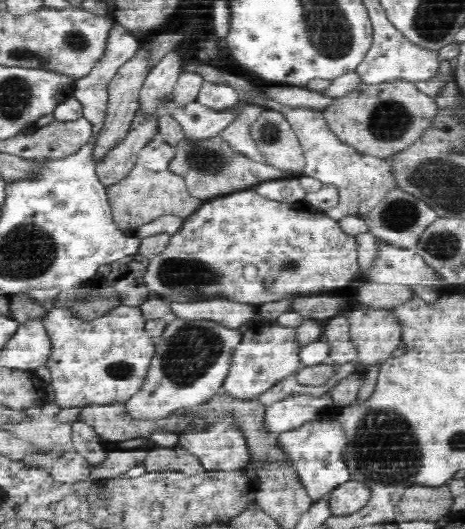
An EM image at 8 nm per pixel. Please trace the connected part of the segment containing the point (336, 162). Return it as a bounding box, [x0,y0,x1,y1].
[264,93,396,220]

